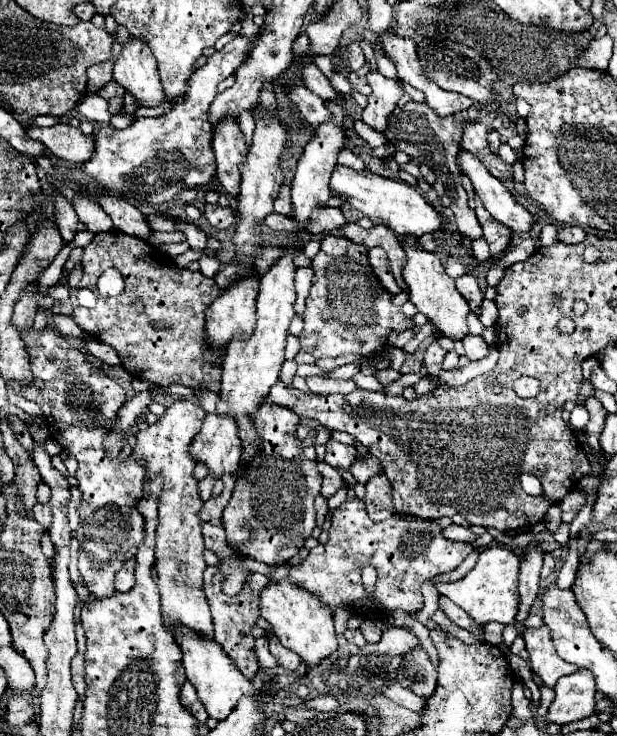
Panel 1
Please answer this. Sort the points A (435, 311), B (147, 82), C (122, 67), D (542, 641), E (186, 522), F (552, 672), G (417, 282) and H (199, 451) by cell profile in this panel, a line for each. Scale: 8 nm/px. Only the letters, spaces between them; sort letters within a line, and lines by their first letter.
A G
B C
D F
E
H

